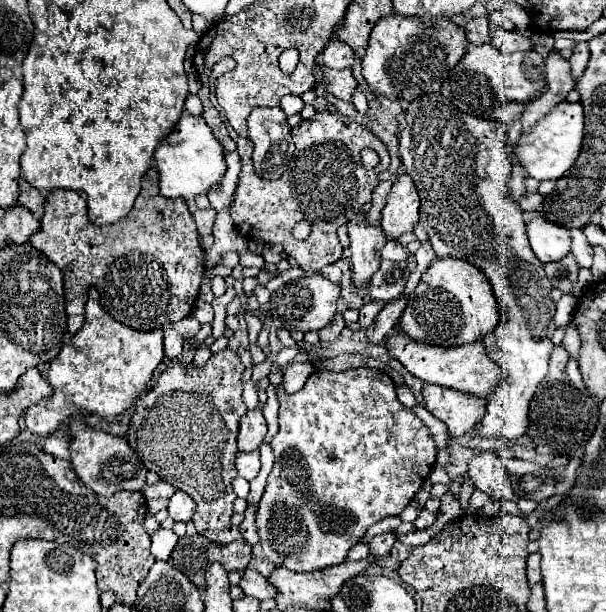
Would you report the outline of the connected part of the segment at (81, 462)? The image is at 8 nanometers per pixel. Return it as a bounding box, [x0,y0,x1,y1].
[70,423,148,497]

